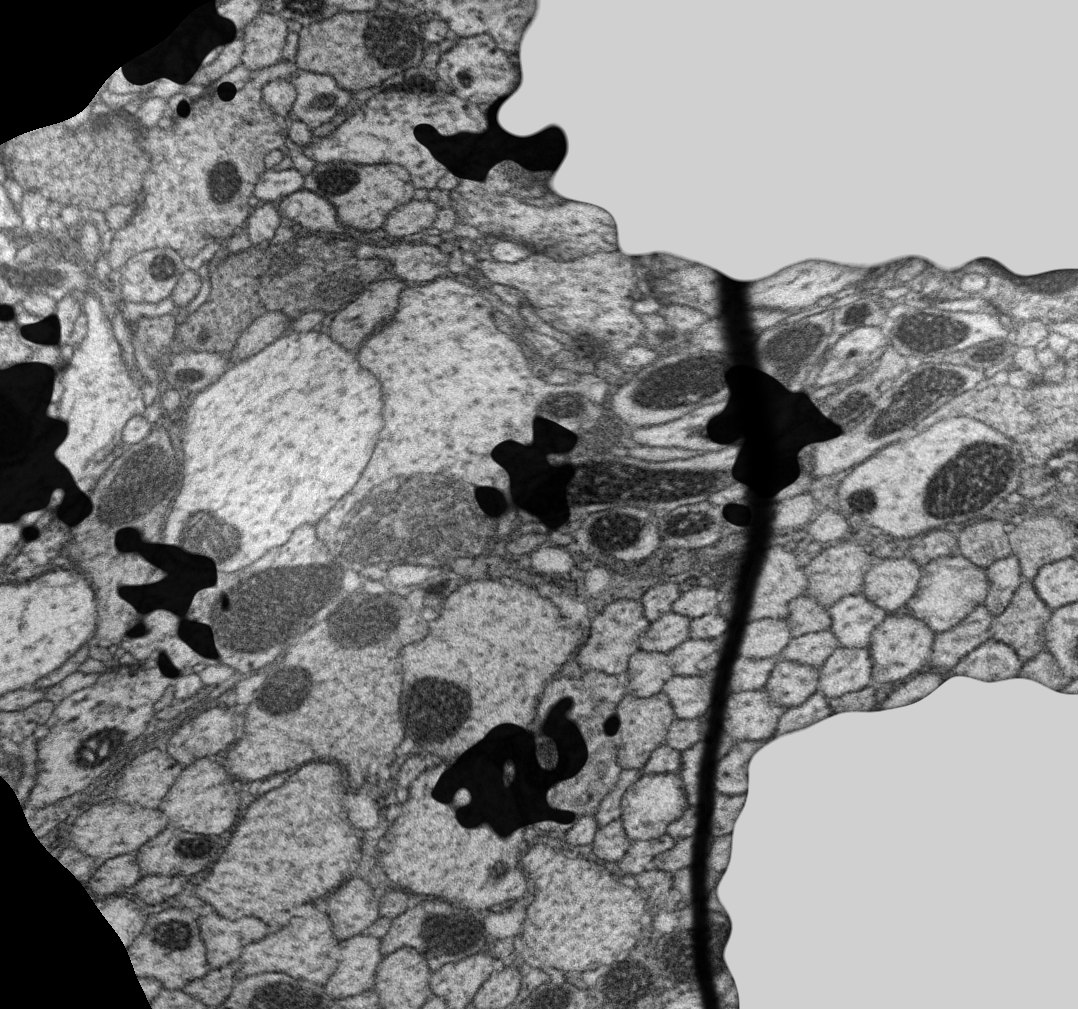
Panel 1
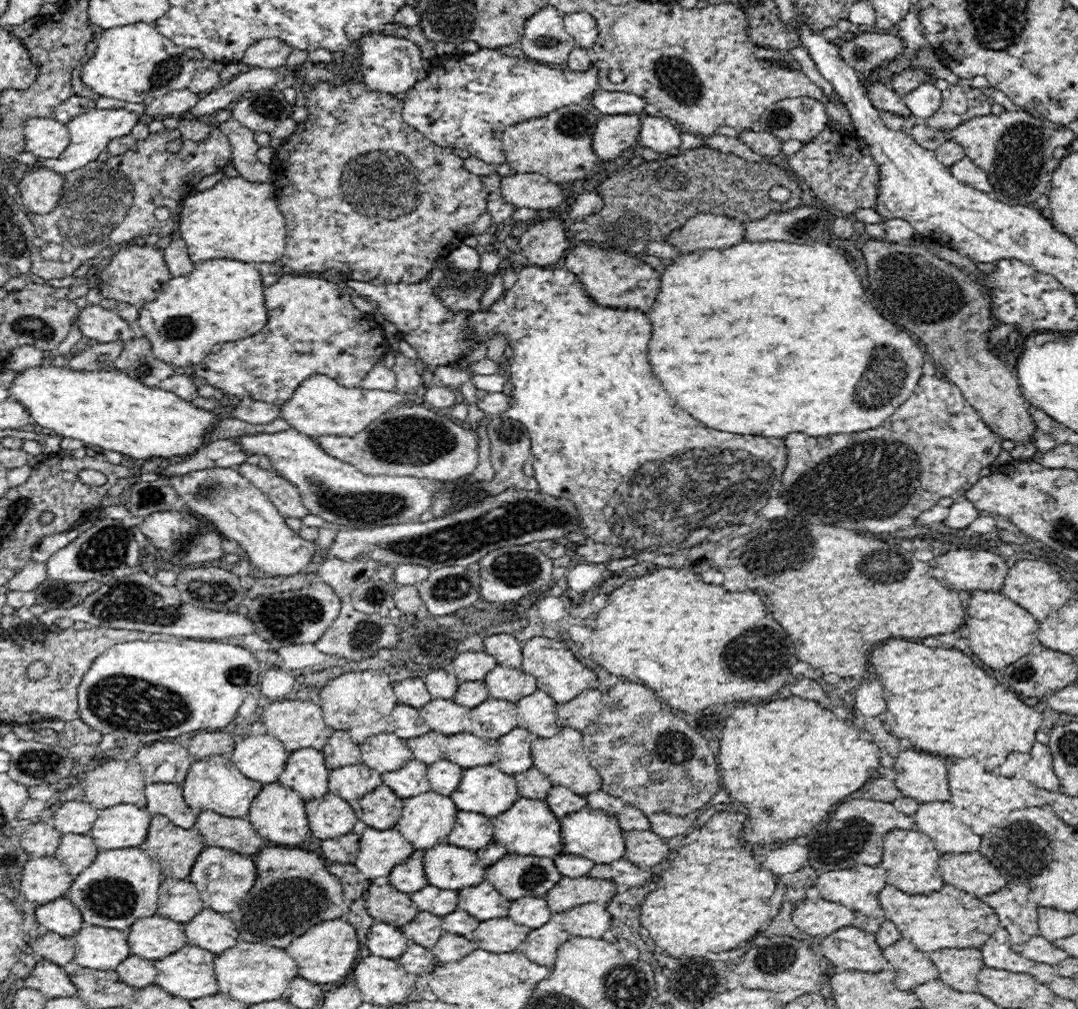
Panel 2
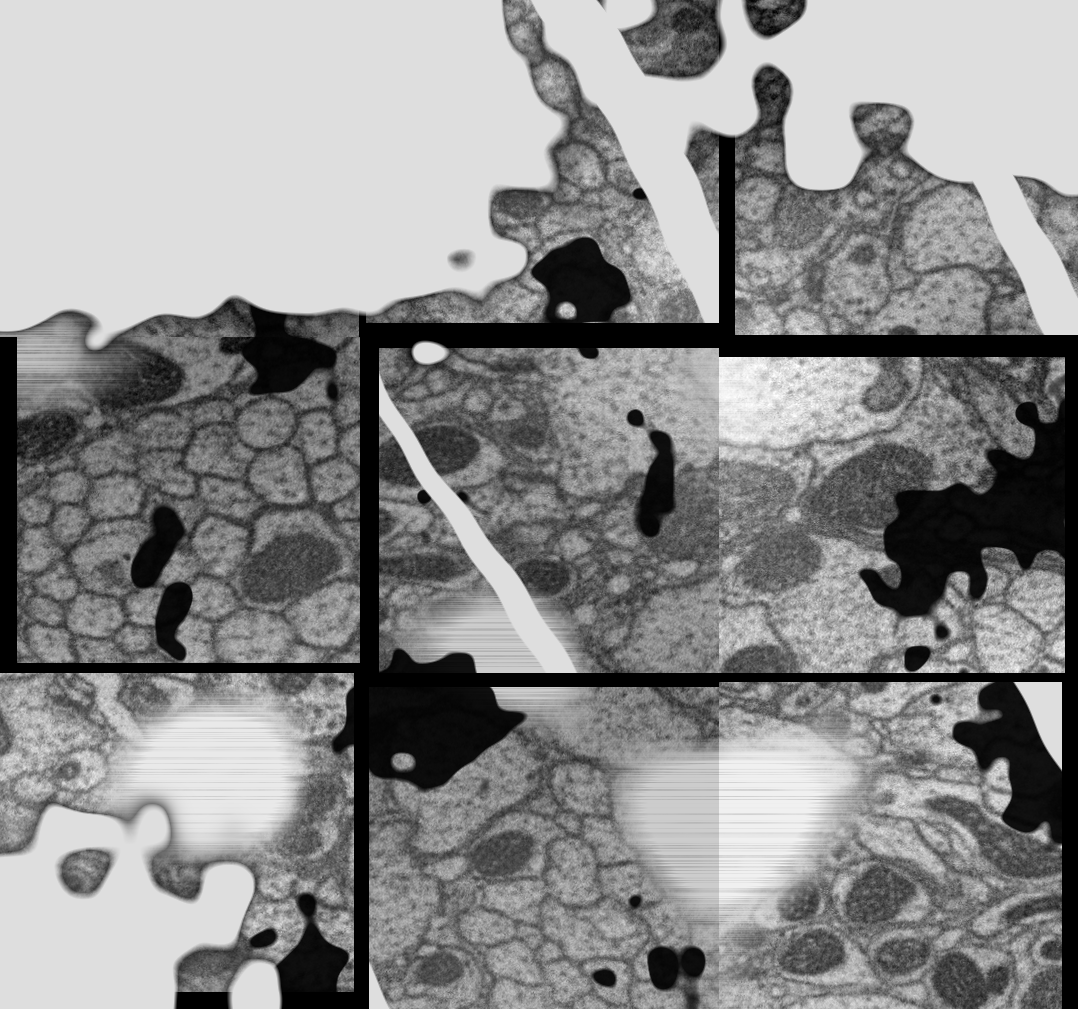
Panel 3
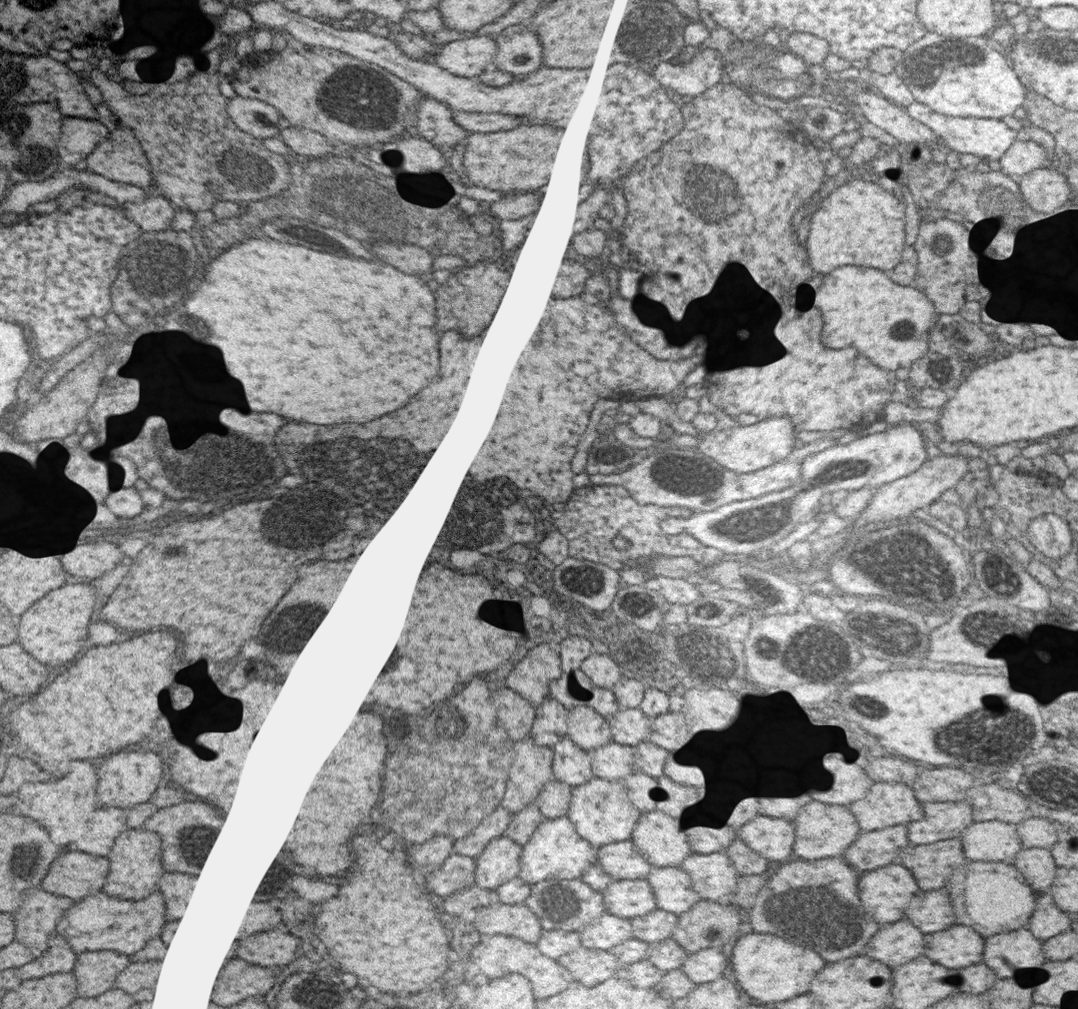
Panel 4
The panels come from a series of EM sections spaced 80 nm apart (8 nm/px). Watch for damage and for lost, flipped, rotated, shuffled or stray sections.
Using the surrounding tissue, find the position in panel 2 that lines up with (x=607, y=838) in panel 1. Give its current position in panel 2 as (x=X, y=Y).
(x=647, y=841)

